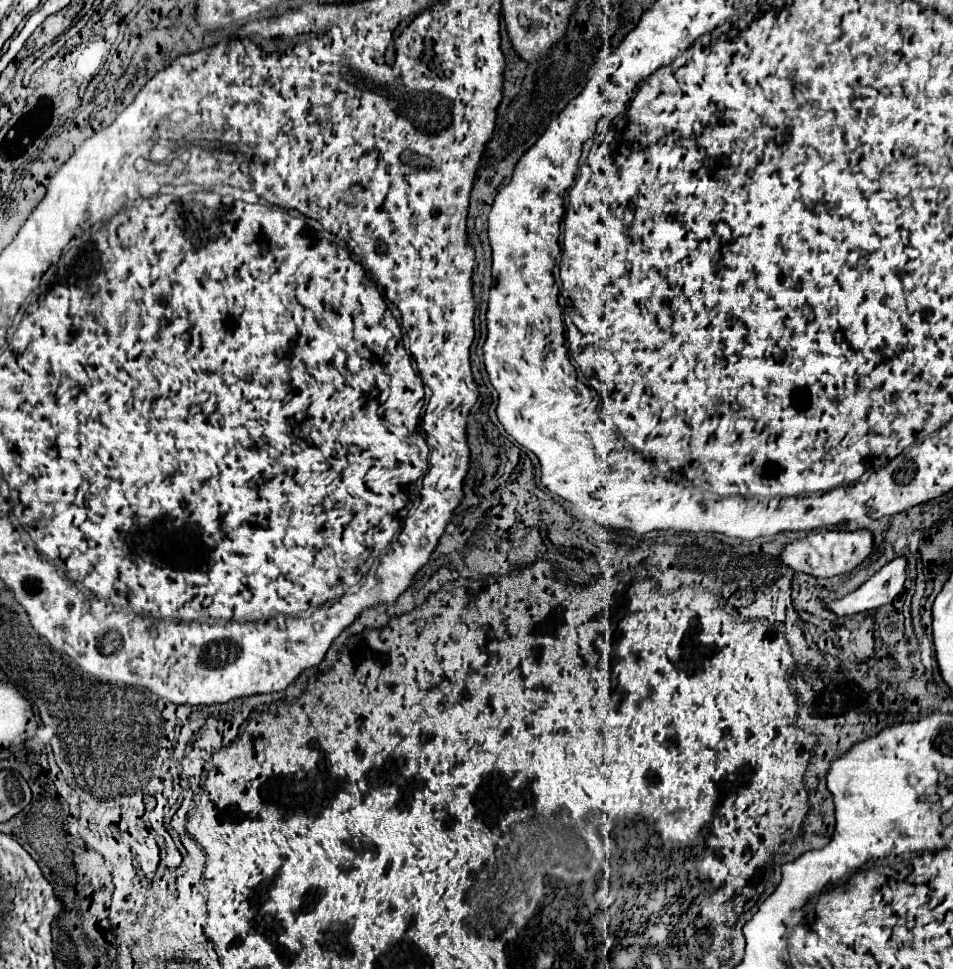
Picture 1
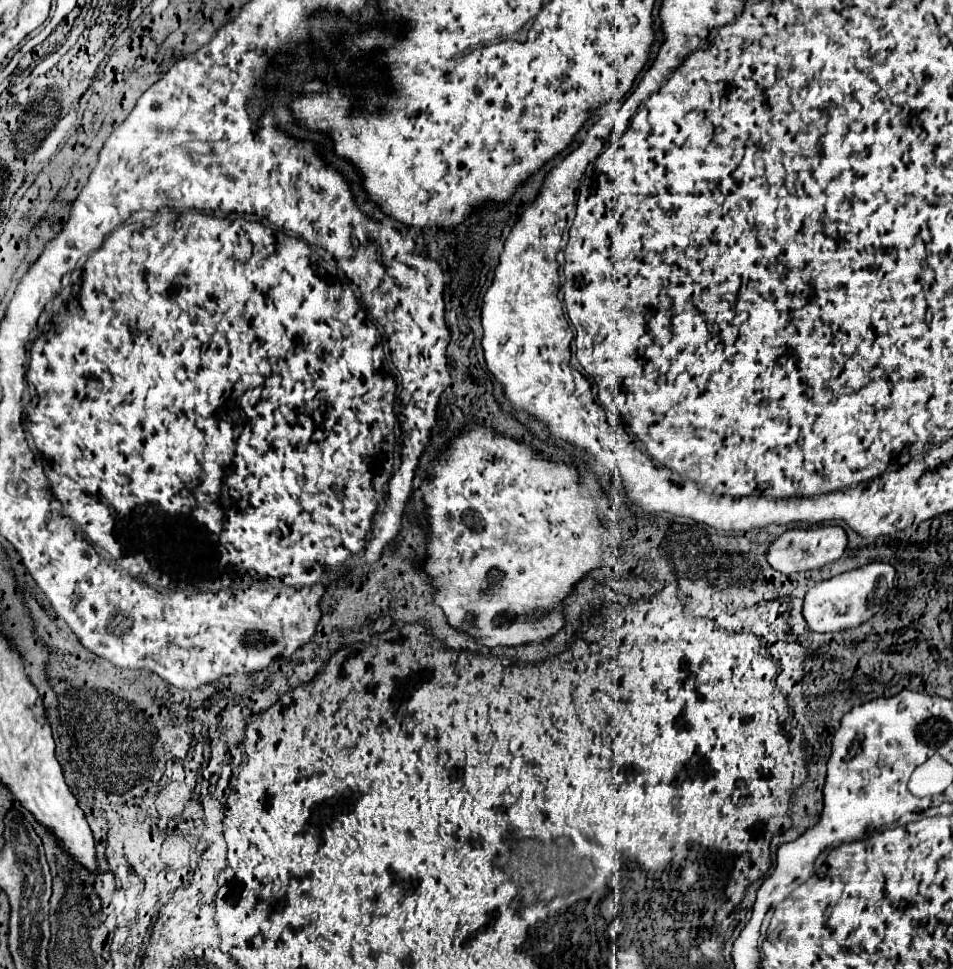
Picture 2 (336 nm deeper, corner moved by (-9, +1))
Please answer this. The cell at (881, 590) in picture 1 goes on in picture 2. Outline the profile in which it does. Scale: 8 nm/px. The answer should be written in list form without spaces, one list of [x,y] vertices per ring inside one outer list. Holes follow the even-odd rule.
[[[867,563],[853,571],[835,575],[807,591],[803,603],[803,617],[809,623],[809,627],[817,633],[835,633],[859,627],[883,607],[889,591],[893,589],[895,575],[895,567],[887,563]]]

